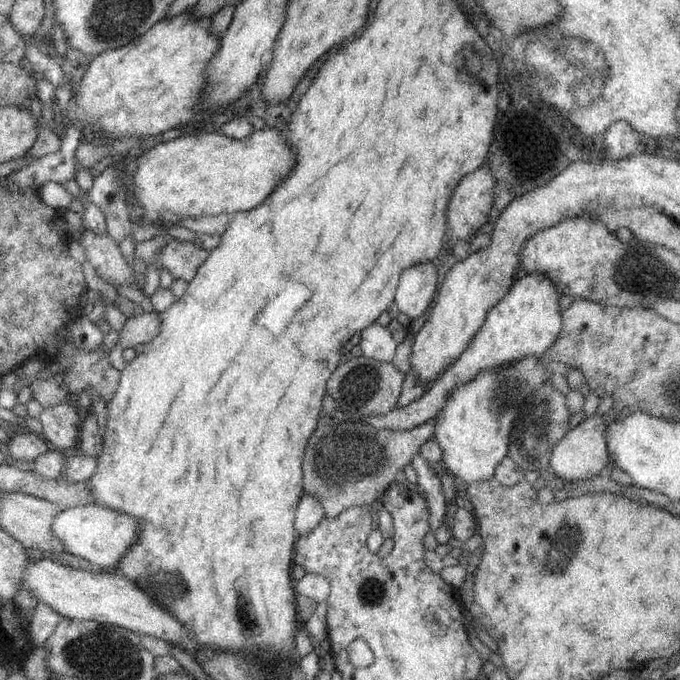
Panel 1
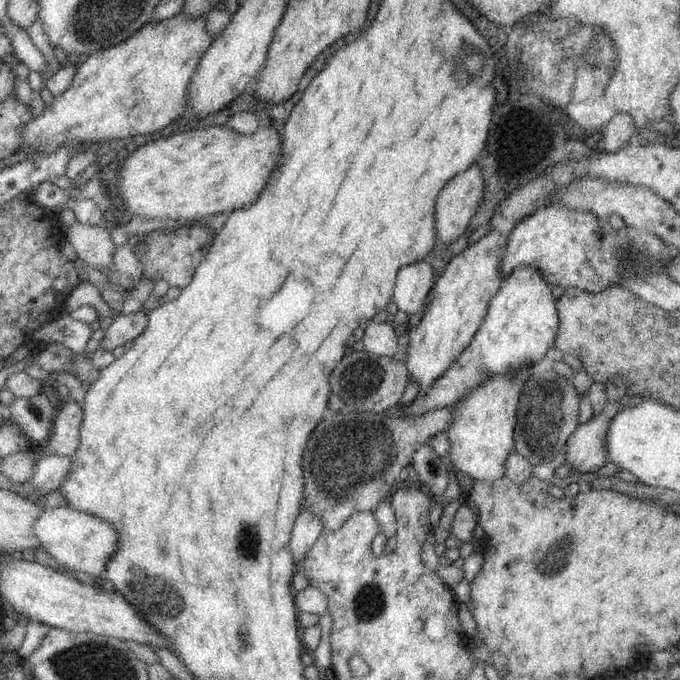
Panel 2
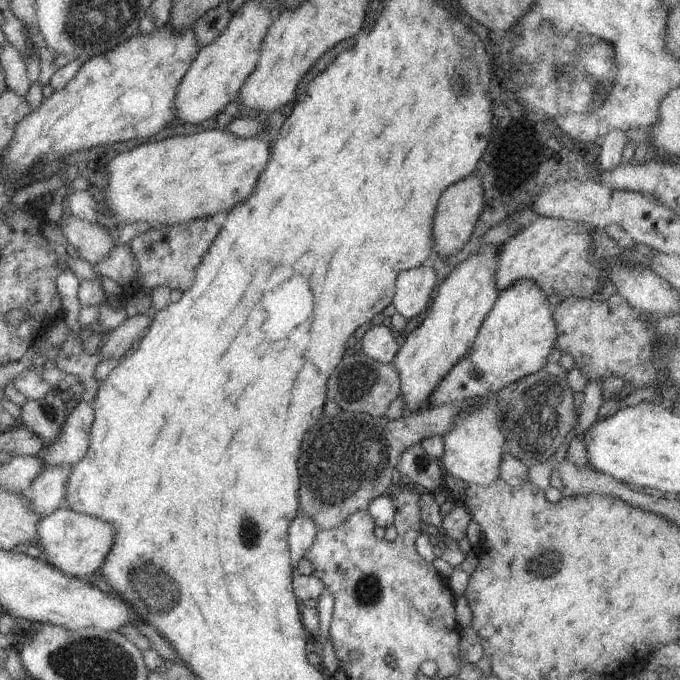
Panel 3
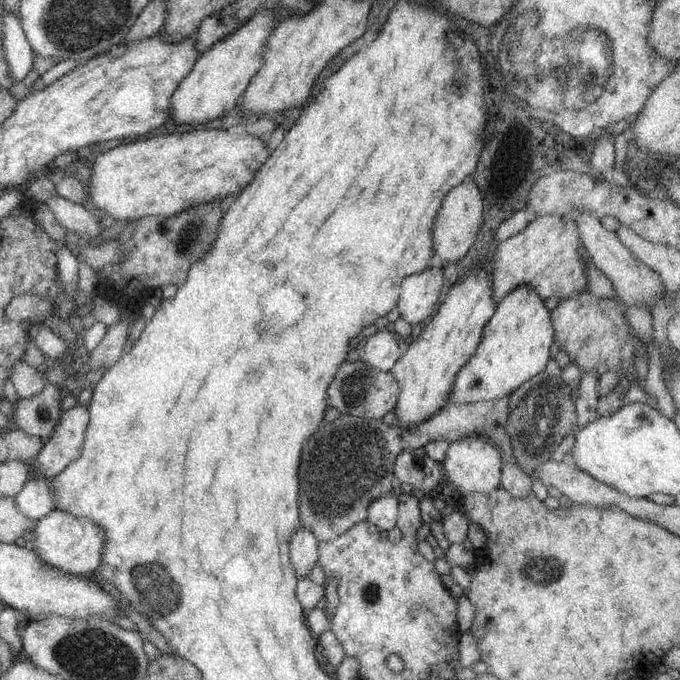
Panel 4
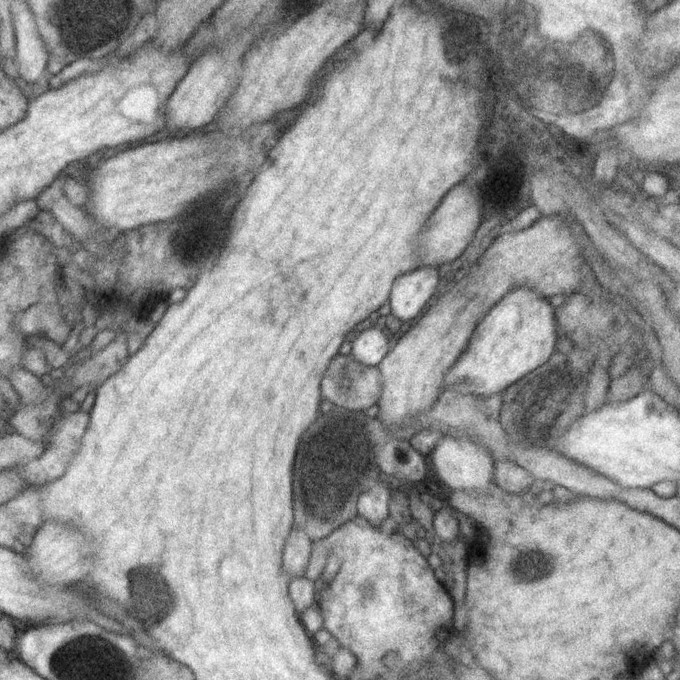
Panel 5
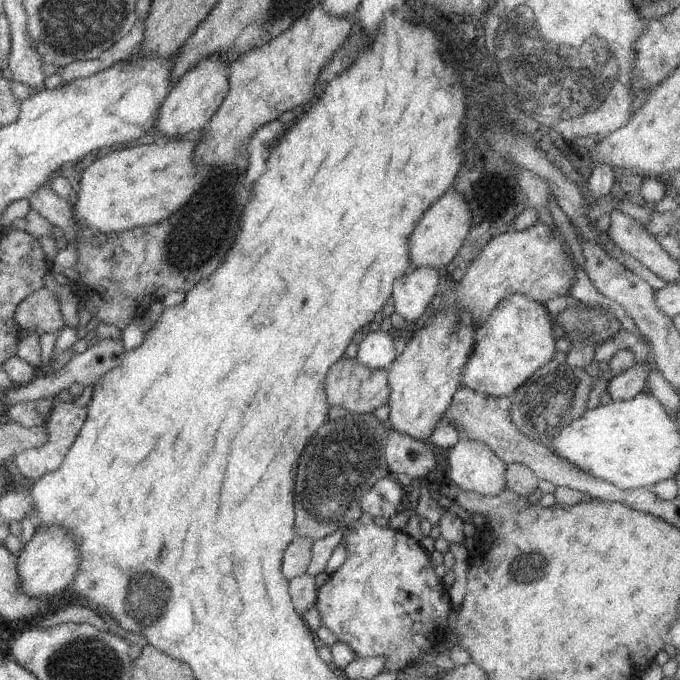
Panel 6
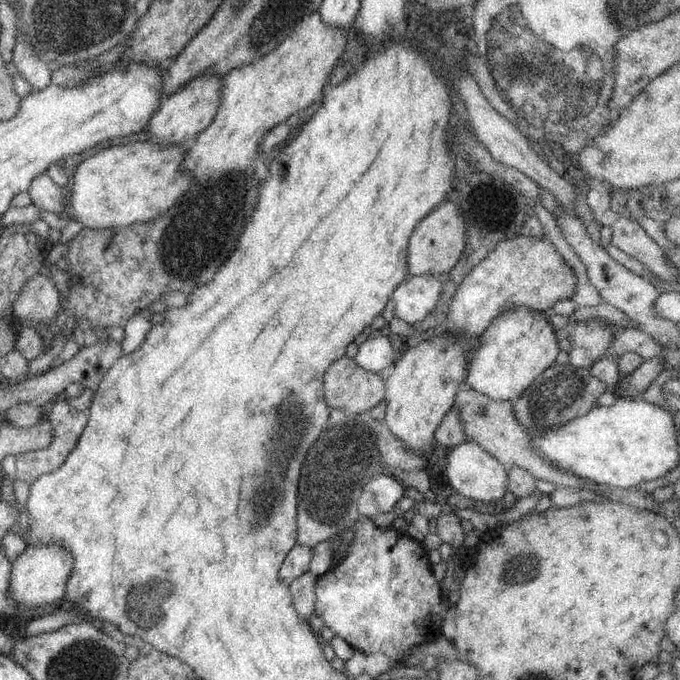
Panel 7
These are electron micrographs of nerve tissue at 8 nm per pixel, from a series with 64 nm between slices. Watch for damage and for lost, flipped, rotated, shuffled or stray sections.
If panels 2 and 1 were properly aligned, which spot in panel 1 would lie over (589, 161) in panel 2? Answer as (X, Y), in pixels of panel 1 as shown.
(594, 176)

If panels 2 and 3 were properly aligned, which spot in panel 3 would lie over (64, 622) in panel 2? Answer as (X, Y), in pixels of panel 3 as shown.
(66, 618)

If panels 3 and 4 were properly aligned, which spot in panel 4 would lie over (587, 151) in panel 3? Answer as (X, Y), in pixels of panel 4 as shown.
(583, 144)

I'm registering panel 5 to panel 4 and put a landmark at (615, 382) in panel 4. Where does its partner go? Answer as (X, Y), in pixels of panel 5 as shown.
(625, 374)

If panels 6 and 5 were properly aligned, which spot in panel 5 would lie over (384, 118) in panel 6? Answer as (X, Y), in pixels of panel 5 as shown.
(389, 117)

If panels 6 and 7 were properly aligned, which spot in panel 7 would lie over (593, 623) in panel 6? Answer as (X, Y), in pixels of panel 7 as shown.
(592, 622)

